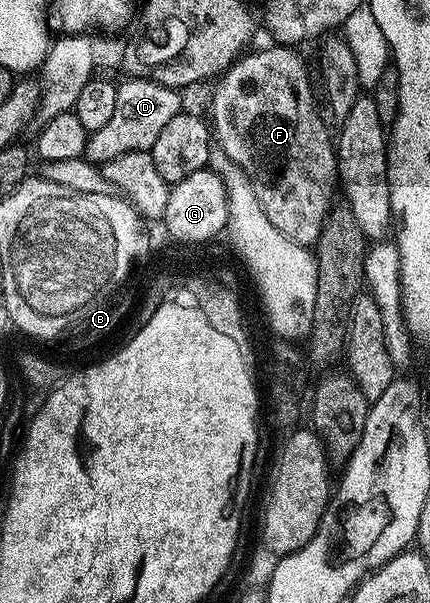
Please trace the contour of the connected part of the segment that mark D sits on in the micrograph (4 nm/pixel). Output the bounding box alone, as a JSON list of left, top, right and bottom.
[85,77,183,167]

